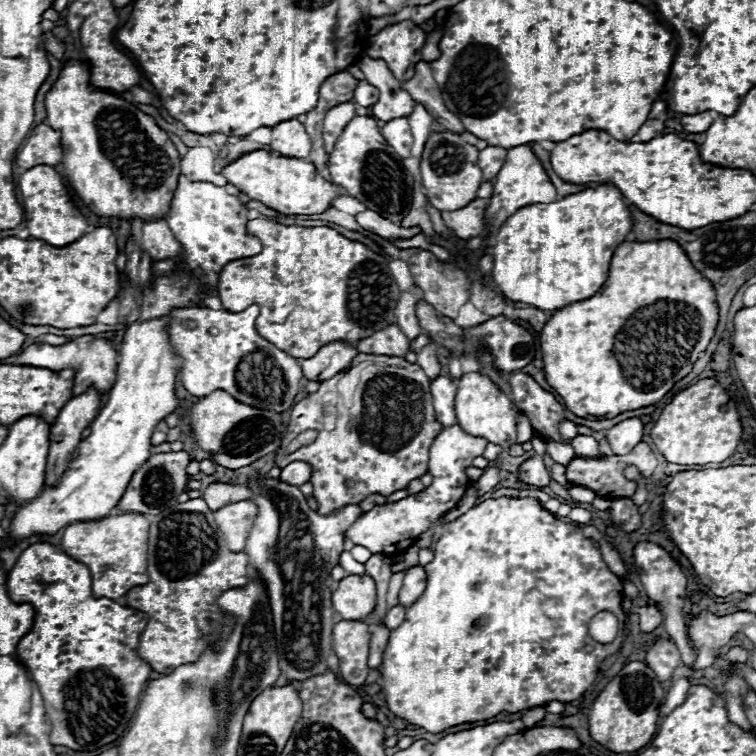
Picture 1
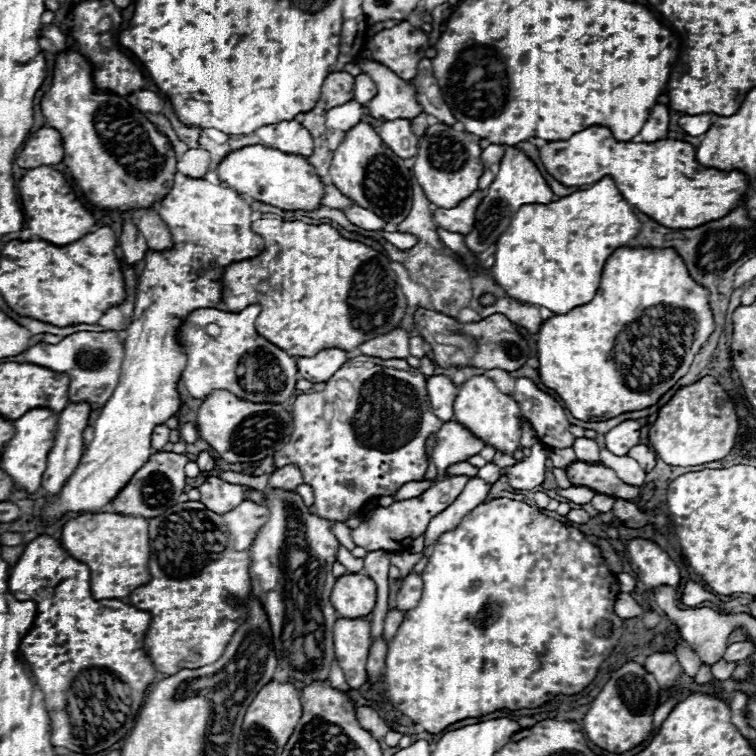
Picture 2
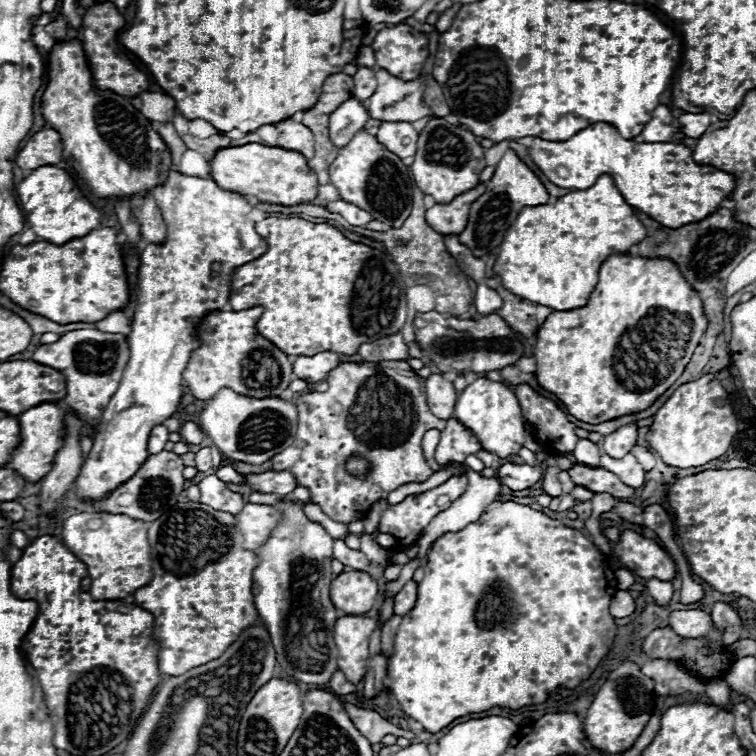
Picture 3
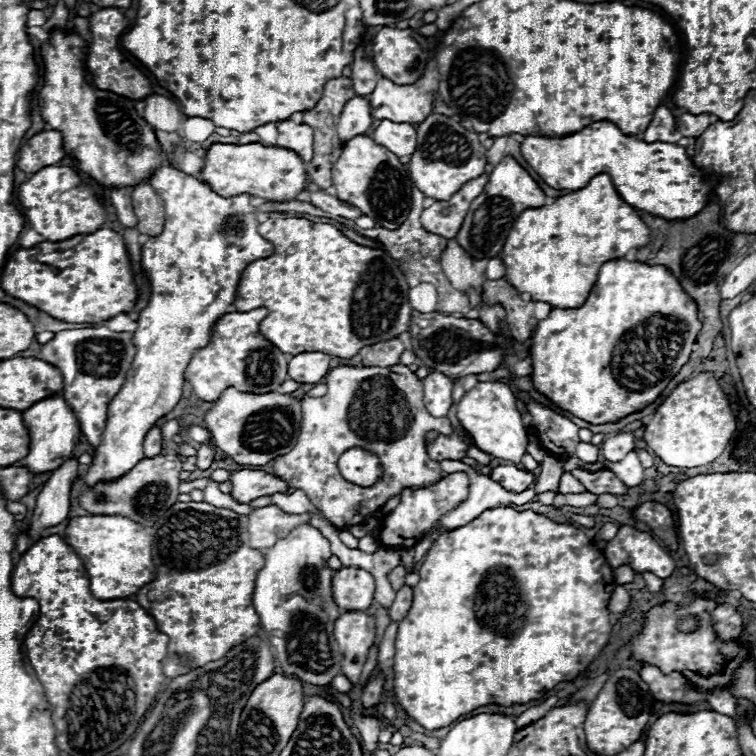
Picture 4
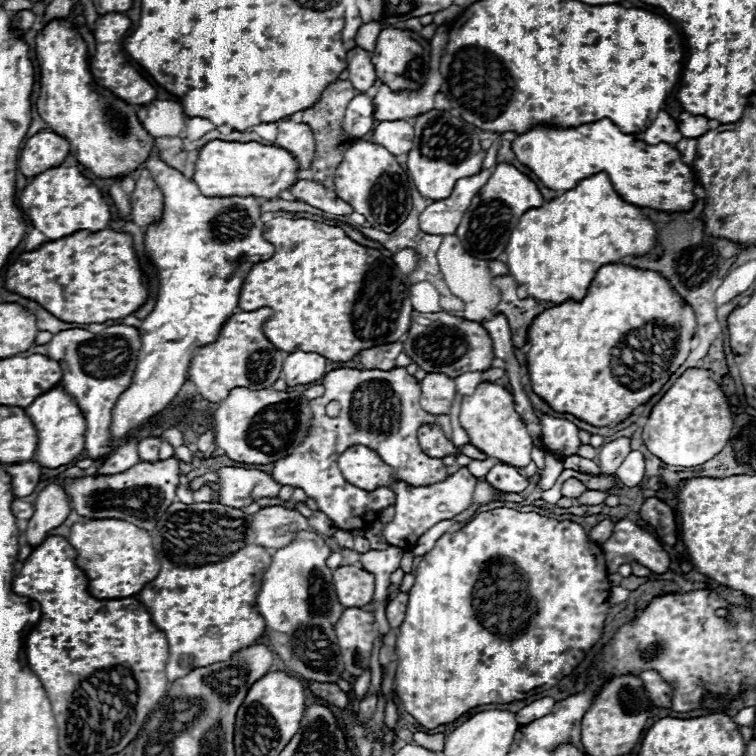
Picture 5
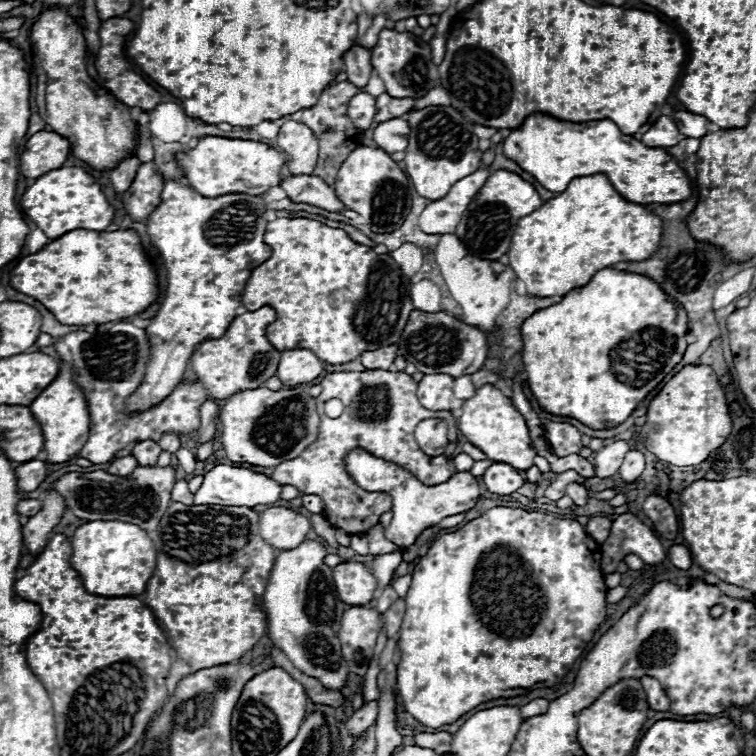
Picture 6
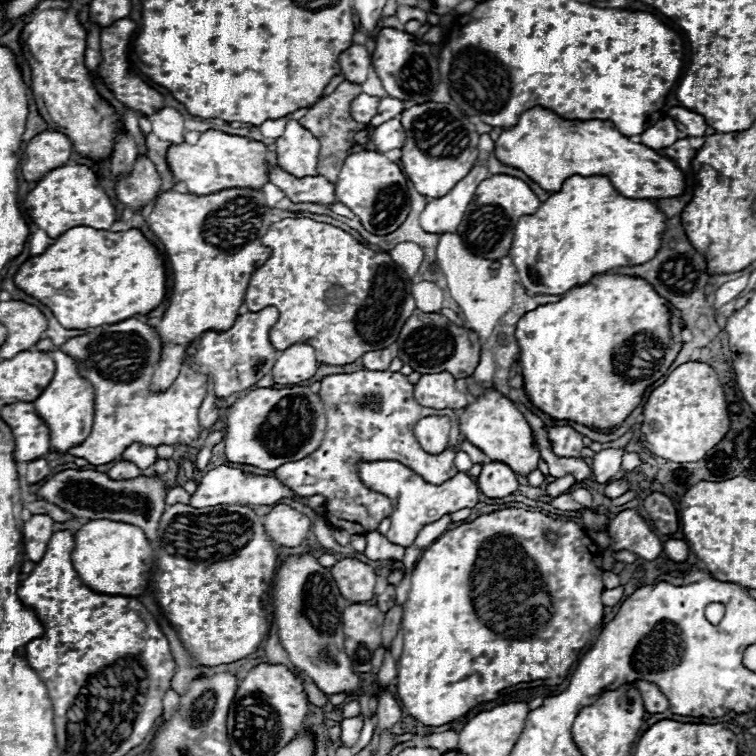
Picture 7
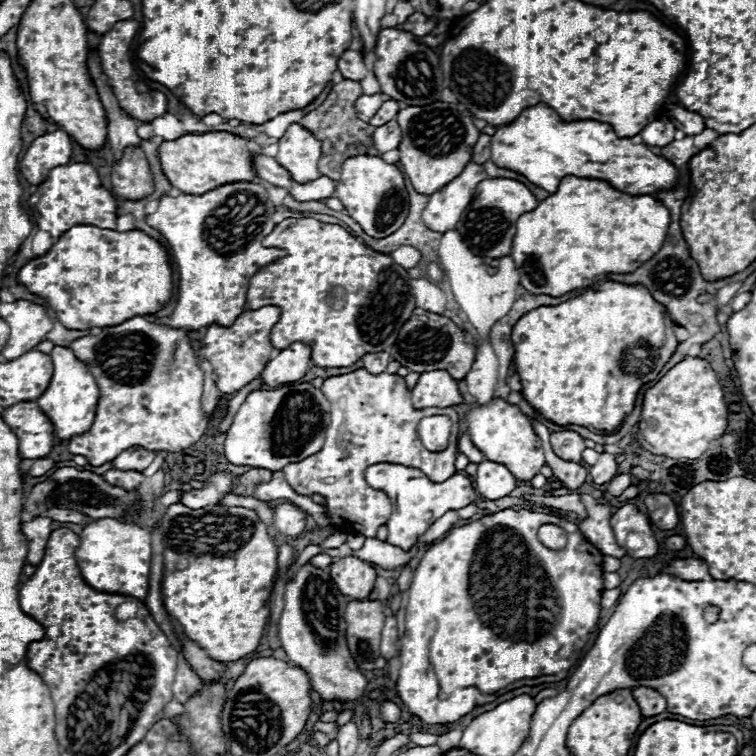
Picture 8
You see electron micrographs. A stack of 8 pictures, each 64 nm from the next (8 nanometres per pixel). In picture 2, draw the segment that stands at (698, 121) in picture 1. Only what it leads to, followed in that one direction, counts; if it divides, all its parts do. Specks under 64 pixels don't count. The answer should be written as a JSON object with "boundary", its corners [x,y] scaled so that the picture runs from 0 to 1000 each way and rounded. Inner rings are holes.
{"boundary":[[[944,149],[921,151],[921,153],[902,153],[897,164],[905,169],[907,177],[913,180],[926,180],[931,177],[939,167],[948,159],[950,153]]]}

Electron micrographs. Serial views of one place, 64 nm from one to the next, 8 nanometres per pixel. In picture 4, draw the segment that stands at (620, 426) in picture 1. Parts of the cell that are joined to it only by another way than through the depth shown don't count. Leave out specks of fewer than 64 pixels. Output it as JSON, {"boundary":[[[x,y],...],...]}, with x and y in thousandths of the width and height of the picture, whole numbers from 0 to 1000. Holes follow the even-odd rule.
{"boundary":[[[839,571],[810,574],[794,587],[794,603],[804,611],[820,611],[831,598],[839,595],[839,582]]]}

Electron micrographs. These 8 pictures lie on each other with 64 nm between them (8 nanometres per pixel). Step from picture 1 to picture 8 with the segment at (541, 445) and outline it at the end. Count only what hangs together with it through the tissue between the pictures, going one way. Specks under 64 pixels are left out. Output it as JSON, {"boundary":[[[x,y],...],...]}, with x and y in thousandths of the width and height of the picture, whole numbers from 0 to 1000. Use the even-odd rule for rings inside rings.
{"boundary":[[[640,608],[632,614],[627,643],[630,643],[630,651],[638,653],[640,659],[659,661],[672,656],[683,646],[683,632],[667,614]]]}

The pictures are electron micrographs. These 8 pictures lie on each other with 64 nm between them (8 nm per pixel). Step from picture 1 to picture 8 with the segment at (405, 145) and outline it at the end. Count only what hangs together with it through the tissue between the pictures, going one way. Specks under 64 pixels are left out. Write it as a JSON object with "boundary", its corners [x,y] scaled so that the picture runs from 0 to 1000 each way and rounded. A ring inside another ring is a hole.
{"boundary":[[[516,159],[516,161],[505,164],[505,167],[500,167],[500,169],[495,172],[495,180],[492,180],[492,183],[495,183],[497,198],[508,204],[508,201],[521,198],[521,196],[529,193],[532,172],[529,172],[529,167],[526,167],[524,159]]]}

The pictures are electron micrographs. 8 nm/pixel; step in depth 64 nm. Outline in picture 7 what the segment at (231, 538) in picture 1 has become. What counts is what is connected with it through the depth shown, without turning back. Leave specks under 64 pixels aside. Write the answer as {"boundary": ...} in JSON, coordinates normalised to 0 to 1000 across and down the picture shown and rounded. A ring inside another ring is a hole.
{"boundary":[[[368,667],[349,683],[349,701],[362,720],[392,725],[410,701],[410,685],[378,667]]]}

